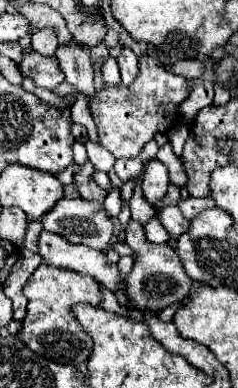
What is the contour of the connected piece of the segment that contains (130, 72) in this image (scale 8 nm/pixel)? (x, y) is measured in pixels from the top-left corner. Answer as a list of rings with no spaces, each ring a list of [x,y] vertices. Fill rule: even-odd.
[[[123,49],[123,53],[117,57],[119,61],[119,69],[121,69],[121,79],[123,79],[123,85],[131,85],[133,79],[137,77],[137,71],[139,71],[139,61],[135,57],[135,53],[131,49]]]

